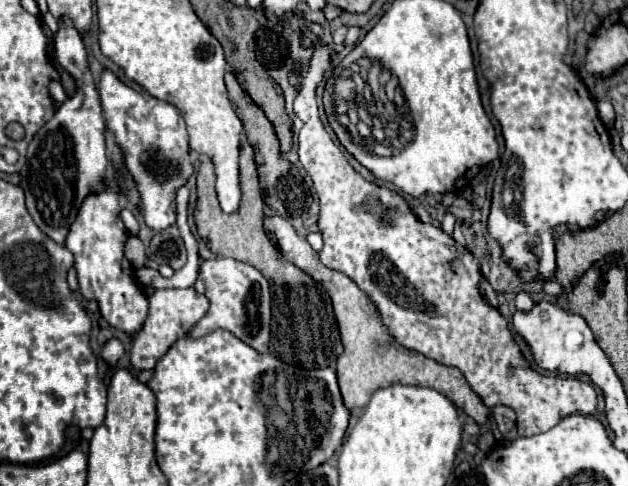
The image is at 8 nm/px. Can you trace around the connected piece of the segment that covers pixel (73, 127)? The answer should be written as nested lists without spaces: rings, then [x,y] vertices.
[[[64,18],[60,22],[60,30],[54,38],[54,48],[56,48],[56,60],[58,64],[70,72],[76,80],[78,92],[74,98],[68,98],[52,116],[50,122],[46,122],[34,136],[34,140],[28,146],[28,156],[26,156],[26,166],[20,172],[20,186],[26,194],[26,208],[32,216],[32,220],[36,222],[36,226],[48,234],[54,242],[64,244],[68,230],[80,210],[80,204],[84,202],[84,198],[88,198],[90,194],[98,194],[106,188],[106,166],[108,166],[108,158],[106,158],[106,146],[104,146],[104,118],[102,118],[102,108],[100,108],[100,98],[86,62],[86,48],[82,42],[82,36],[78,34],[78,30],[72,26],[72,22],[68,18]]]

